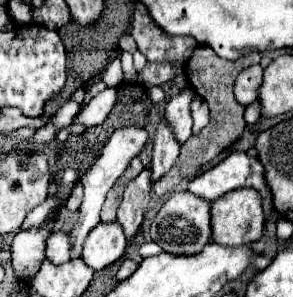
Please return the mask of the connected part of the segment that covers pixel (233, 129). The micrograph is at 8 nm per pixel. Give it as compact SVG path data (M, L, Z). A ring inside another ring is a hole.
M200 45L196 47L194 55L186 63L186 77L188 77L188 83L194 87L196 95L208 103L210 123L198 135L192 135L188 139L188 143L184 143L180 147L180 155L178 155L174 167L168 171L168 175L164 175L164 179L160 179L160 183L154 185L154 193L158 197L168 195L182 179L198 173L198 169L202 165L212 161L220 151L224 151L232 141L236 141L242 135L242 131L246 127L246 121L244 121L246 107L240 105L234 97L234 81L242 69L246 69L250 65L258 65L258 63L260 63L260 53L256 53L256 51L240 57L238 61L228 61L228 59L216 57L216 53L210 47L200 47Z

